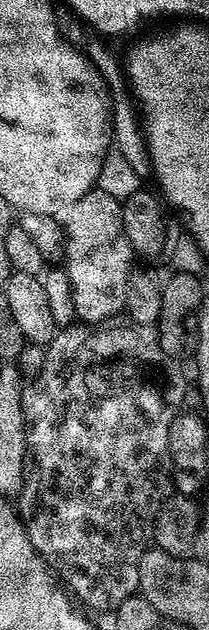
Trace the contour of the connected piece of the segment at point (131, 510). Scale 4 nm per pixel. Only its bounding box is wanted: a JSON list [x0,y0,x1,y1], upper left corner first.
[17,322,189,613]

